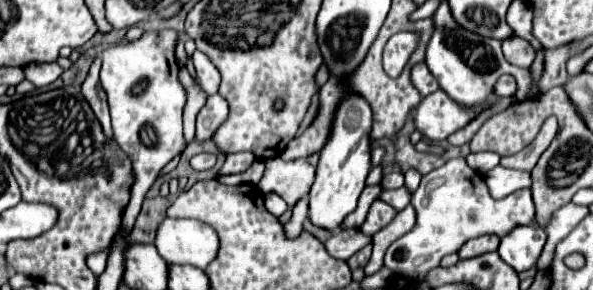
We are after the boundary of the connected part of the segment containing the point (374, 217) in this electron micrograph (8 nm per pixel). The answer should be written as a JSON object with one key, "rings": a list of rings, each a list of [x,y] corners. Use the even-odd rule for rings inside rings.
{"rings":[[[375,199],[369,207],[369,213],[367,213],[367,219],[365,223],[359,227],[365,235],[375,235],[377,231],[381,231],[385,225],[389,225],[397,215],[397,209],[393,209],[389,203],[381,201],[381,199]]]}

